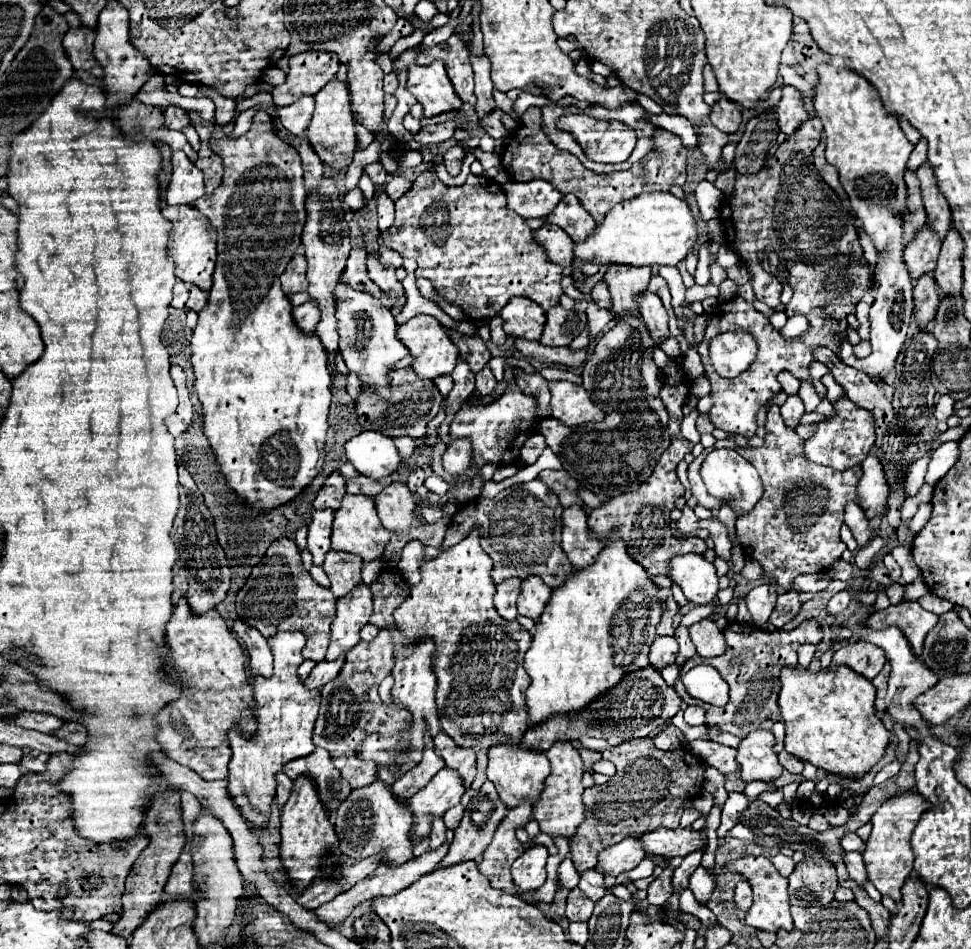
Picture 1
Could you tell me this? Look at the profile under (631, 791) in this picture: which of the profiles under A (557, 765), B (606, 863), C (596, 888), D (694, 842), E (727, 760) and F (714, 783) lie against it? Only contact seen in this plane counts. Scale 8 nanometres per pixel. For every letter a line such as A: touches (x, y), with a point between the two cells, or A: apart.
A: touches (584, 814)
B: touches (611, 845)
C: touches (588, 870)
D: touches (658, 828)
E: touches (694, 754)
F: touches (703, 775)

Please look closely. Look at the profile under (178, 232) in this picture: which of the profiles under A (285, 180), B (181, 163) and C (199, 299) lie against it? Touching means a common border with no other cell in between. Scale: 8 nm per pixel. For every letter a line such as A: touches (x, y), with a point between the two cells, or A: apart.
A: touches (216, 240)
B: touches (176, 204)
C: touches (200, 288)

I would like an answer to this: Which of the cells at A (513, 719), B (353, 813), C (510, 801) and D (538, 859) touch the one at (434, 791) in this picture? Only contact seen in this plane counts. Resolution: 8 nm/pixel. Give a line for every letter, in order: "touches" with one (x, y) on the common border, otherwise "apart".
A: apart
B: touches (409, 811)
C: apart
D: apart

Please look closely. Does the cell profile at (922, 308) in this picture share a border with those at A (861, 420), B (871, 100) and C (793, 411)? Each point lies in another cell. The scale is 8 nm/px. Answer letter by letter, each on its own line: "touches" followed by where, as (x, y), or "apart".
A: apart
B: touches (913, 303)
C: apart

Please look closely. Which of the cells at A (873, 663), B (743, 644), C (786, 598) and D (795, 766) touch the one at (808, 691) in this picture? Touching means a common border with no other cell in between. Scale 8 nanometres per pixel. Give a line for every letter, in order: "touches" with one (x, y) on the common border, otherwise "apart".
A: touches (852, 671)
B: touches (780, 689)
C: apart
D: touches (793, 755)

